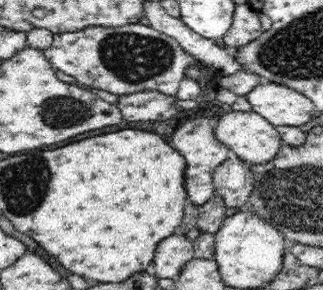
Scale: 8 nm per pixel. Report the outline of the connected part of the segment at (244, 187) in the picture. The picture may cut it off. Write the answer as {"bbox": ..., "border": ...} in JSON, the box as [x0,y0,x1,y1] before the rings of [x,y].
{"bbox":[213,157,255,210],"border":[[[238,157],[226,159],[214,169],[213,184],[215,185],[215,195],[224,200],[227,208],[243,210],[246,202],[250,199],[255,184],[251,165]]]}

